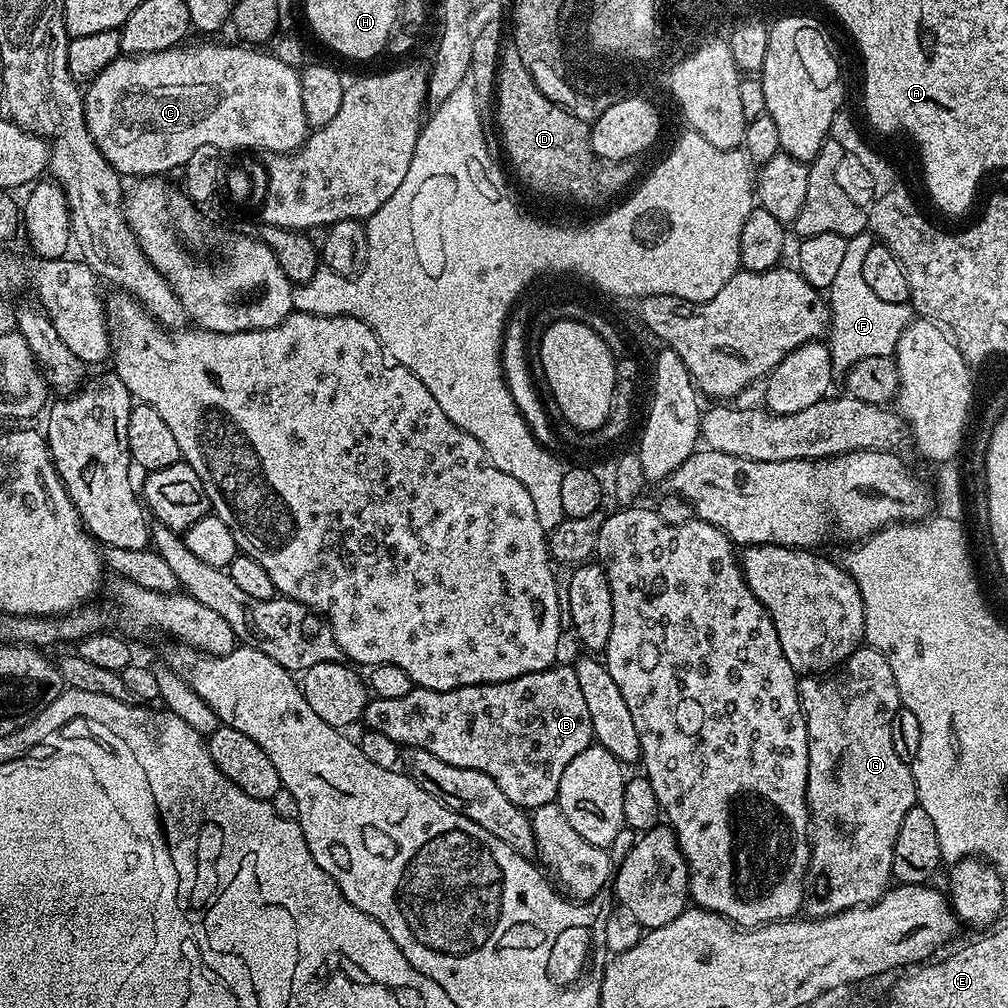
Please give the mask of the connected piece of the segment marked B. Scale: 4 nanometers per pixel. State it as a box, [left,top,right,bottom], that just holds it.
[361,666,594,810]

